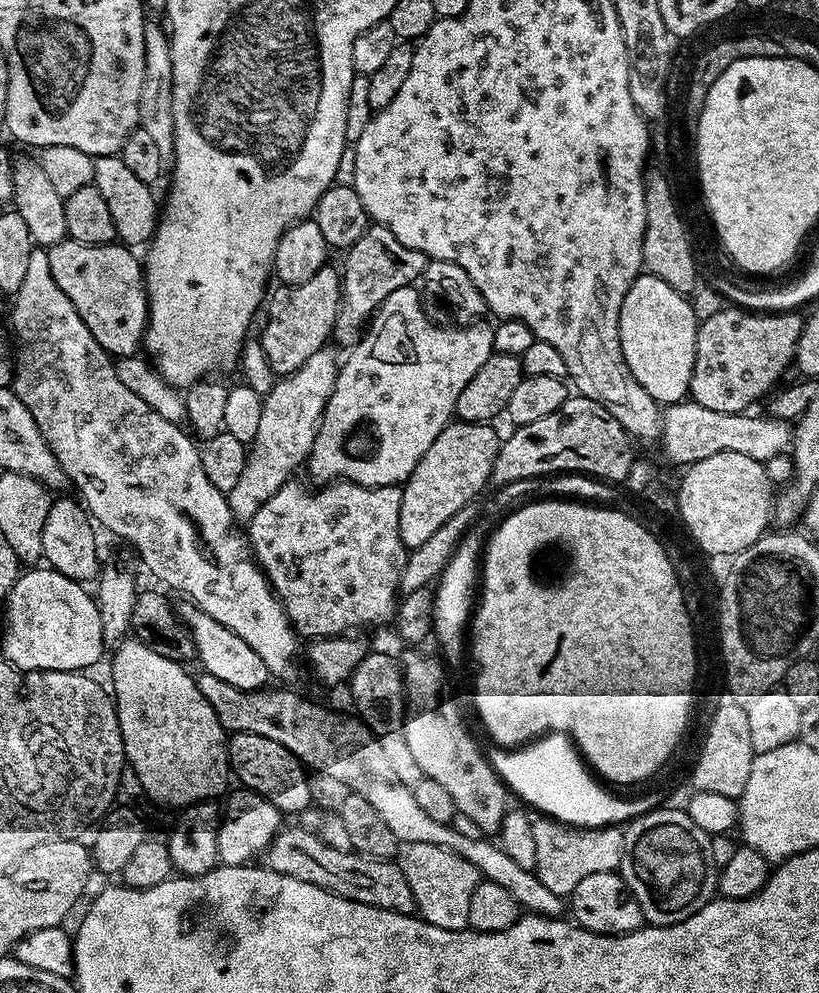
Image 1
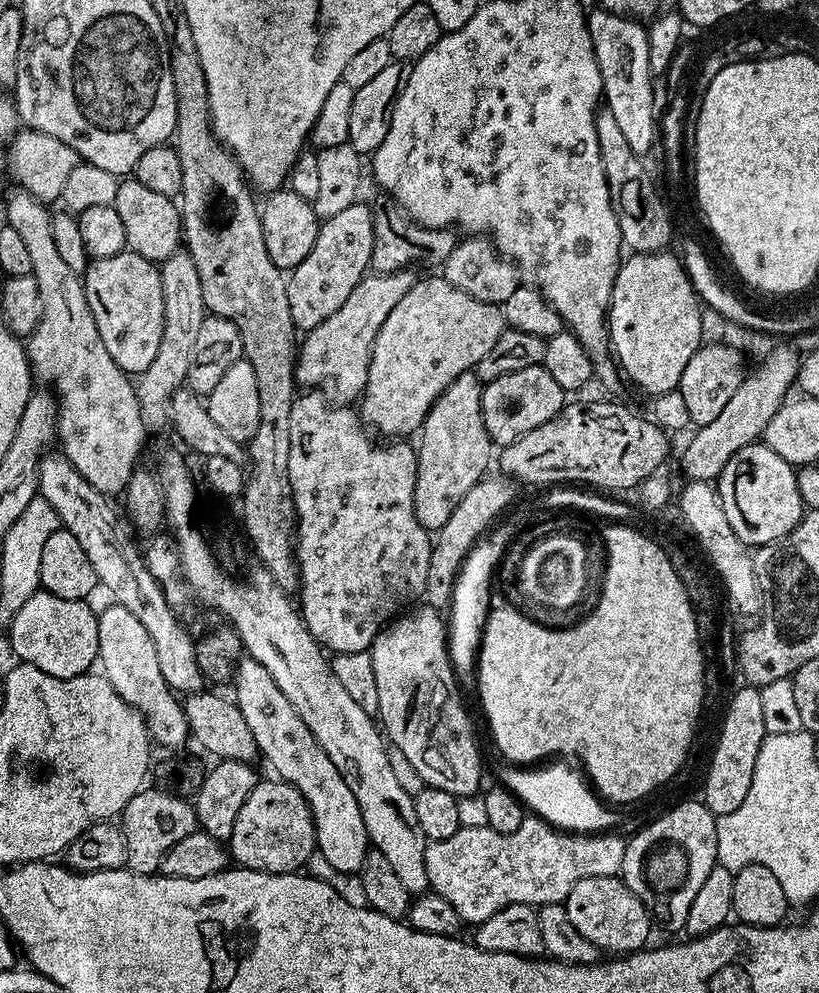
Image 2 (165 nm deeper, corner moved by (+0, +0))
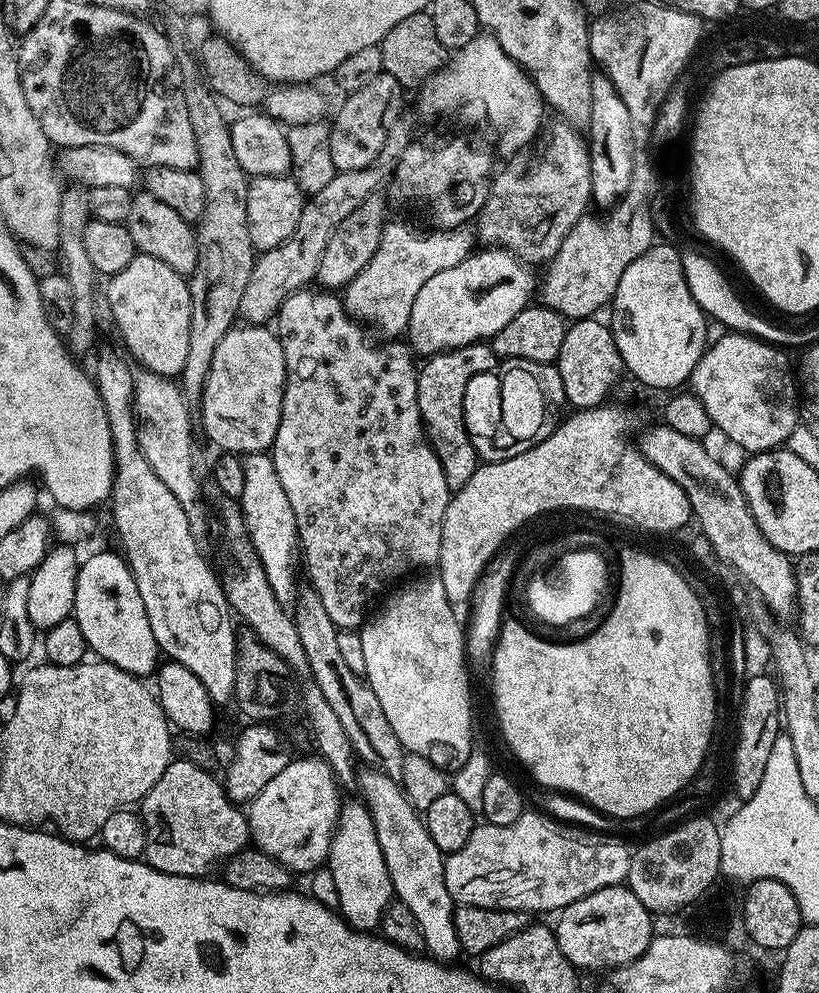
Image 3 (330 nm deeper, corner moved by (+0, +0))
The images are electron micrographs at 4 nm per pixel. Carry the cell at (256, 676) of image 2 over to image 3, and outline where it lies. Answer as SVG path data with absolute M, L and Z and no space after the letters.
M357 799L341 803L340 817L330 842L326 867L334 874L334 886L338 886L339 913L344 921L357 932L371 933L379 929L386 906L394 899L390 874L386 870L386 858L382 858L382 846L378 846L378 834L367 808Z

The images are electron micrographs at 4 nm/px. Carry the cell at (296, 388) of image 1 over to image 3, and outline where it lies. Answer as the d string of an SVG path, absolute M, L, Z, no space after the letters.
M394 220L385 223L384 233L378 242L378 250L374 254L374 258L370 258L370 262L366 262L366 266L362 266L360 273L342 290L345 312L353 320L361 321L373 329L376 327L381 332L379 335L384 338L403 337L408 330L410 310L414 308L414 298L418 298L418 290L422 290L422 286L426 286L426 281L434 278L434 274L439 274L441 270L450 270L450 266L458 266L458 262L471 256L474 251L474 245L472 245L474 232L471 227L442 228L431 230L432 232L419 232L412 224L403 224L400 220Z

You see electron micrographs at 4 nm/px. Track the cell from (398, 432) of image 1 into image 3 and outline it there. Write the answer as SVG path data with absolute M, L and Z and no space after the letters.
M484 246L473 251L458 266L441 270L418 290L406 333L407 343L417 357L427 358L437 352L449 352L467 344L491 341L509 324L514 314L533 303L538 276L529 265L506 248Z

